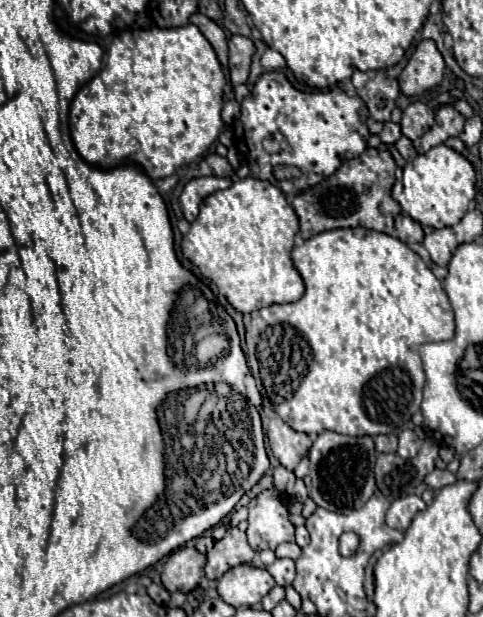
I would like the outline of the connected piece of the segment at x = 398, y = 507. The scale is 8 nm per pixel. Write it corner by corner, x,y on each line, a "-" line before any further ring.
404,496
404,498
398,498
392,502
390,510
386,512
386,524
388,526
394,526
396,530
402,530
406,532
412,518
422,512
426,508
424,500
420,496

